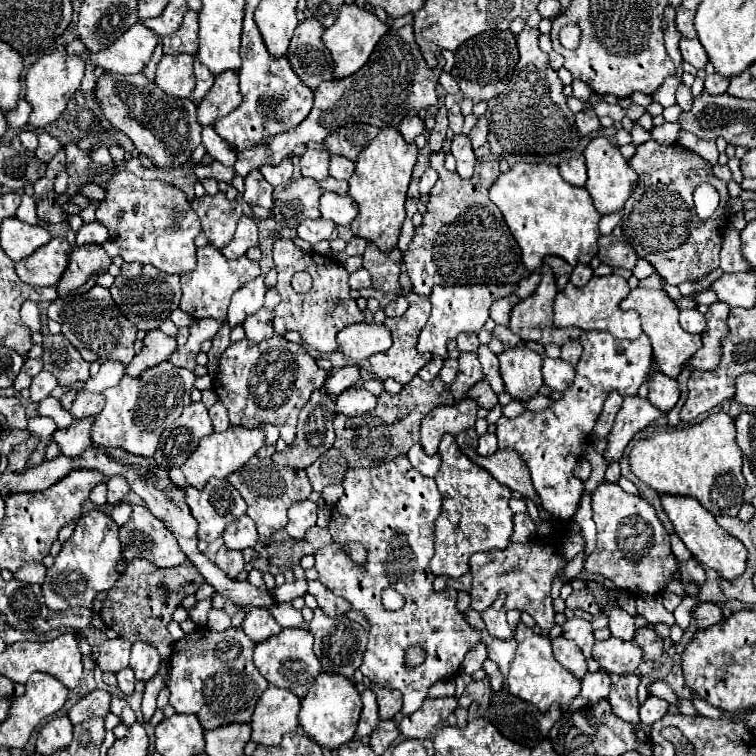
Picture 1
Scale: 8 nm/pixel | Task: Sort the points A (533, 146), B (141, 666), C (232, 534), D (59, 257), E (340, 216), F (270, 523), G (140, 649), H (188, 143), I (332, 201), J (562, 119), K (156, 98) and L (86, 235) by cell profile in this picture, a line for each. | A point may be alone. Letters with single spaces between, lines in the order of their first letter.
A J
B G
C
D
E I
F
H K
L

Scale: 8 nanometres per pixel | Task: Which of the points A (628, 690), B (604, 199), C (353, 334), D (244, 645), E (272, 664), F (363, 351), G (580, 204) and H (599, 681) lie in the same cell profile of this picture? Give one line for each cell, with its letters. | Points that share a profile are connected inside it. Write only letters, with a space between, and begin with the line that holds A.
A
B
C F
D
E
G
H

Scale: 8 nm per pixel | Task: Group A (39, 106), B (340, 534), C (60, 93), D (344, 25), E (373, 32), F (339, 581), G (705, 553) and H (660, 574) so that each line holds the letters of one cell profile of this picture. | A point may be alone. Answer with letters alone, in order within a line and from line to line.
A C
B F
D E
G
H

